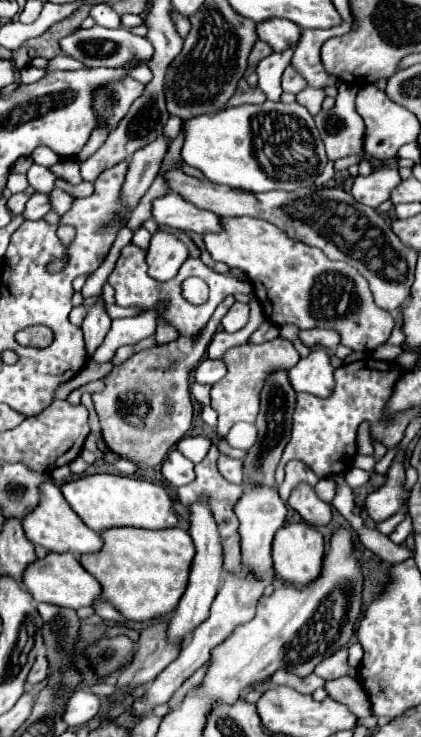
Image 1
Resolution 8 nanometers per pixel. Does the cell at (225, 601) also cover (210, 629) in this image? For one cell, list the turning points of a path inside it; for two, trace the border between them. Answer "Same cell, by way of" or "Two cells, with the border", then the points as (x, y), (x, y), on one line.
Same cell, by way of (220, 616)

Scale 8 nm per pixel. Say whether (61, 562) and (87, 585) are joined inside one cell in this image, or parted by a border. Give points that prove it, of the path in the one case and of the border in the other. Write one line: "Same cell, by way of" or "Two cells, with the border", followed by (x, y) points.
Same cell, by way of (58, 567)

